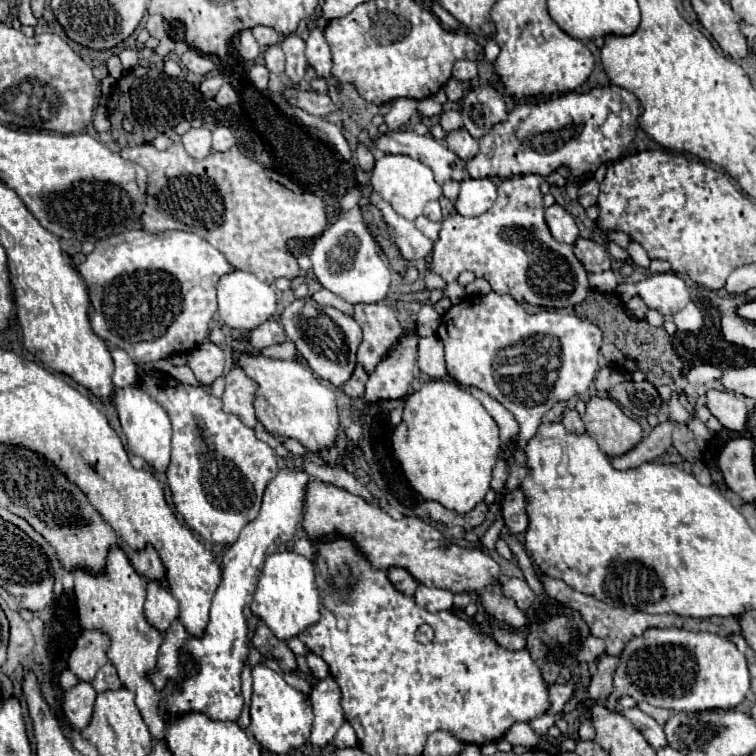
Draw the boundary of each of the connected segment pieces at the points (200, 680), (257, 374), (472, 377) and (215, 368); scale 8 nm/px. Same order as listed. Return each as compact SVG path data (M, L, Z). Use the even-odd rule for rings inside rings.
M284 467L268 483L258 517L242 529L238 541L226 551L222 559L224 575L212 599L210 623L204 637L194 639L190 633L186 633L178 619L166 631L166 641L162 643L158 655L158 669L150 675L150 681L156 685L156 689L162 689L168 679L174 679L180 687L180 693L174 693L164 701L164 711L172 715L200 711L206 713L210 719L220 721L236 721L240 717L244 707L244 699L240 693L240 671L248 657L246 619L252 615L250 603L260 579L264 559L270 553L276 553L282 543L296 537L298 525L304 515L306 487L310 479L312 477L306 471Z
M242 351L236 363L244 369L244 373L256 381L254 409L258 421L266 427L266 431L292 437L300 441L308 451L328 449L336 441L338 431L338 411L334 391L320 383L314 373L298 361L282 361L260 355L258 351Z
M468 295L458 305L452 305L444 315L438 327L438 337L446 349L446 369L448 375L466 385L476 387L504 405L520 423L520 437L514 451L514 461L510 467L510 475L504 487L504 495L522 485L526 475L526 443L536 435L540 419L546 411L552 409L558 401L570 401L576 395L582 395L590 389L596 369L598 369L598 353L602 347L602 331L588 323L586 319L576 316L572 309L546 309L530 315L524 305L516 303L510 295Z
M204 341L188 353L188 367L194 371L200 385L210 387L220 375L224 375L226 353L212 341Z

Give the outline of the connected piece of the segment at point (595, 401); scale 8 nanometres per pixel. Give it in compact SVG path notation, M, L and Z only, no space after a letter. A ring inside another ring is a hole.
M590 397L590 401L586 403L586 413L584 413L582 421L586 425L586 433L596 437L600 451L604 451L608 457L620 457L620 455L628 453L632 447L636 447L636 443L642 441L640 423L634 421L632 417L624 415L622 409L608 397Z

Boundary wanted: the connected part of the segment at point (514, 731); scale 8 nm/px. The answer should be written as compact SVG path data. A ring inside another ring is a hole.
M514 723L514 725L506 731L504 739L506 739L508 743L512 743L512 745L524 745L524 747L528 747L528 749L534 749L536 743L538 743L538 737L536 737L536 733L530 729L528 723Z

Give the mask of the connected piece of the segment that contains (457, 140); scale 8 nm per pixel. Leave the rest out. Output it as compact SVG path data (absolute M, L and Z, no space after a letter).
M456 129L456 131L450 131L446 137L446 147L456 153L462 161L468 161L472 157L478 155L478 141L474 137L470 137L470 133L466 129Z

